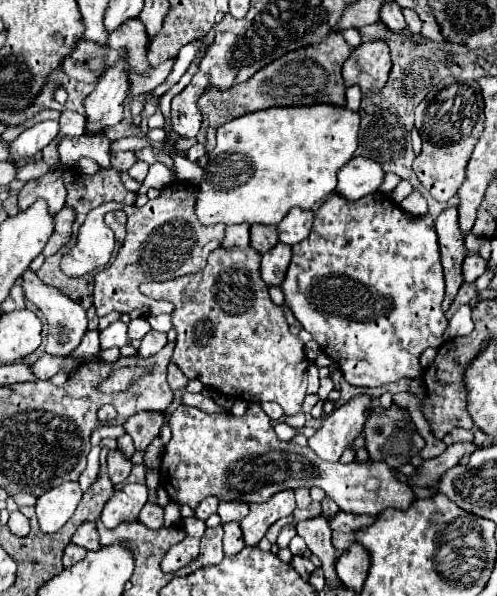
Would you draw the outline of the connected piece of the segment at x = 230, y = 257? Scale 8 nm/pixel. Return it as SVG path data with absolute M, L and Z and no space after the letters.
M218 247L210 253L208 265L196 275L186 275L170 279L164 283L144 283L142 293L152 299L164 299L174 305L172 323L178 333L176 349L172 361L184 371L188 379L198 379L206 387L216 389L228 397L240 397L244 401L276 401L282 405L286 415L302 411L306 399L306 369L308 359L304 353L304 343L290 333L284 311L280 305L272 303L268 295L266 281L260 275L262 255L252 247L224 249Z

